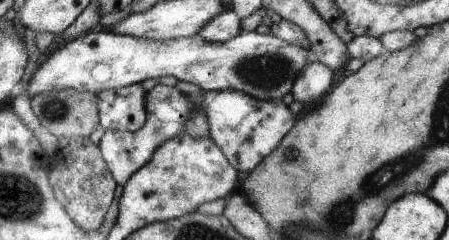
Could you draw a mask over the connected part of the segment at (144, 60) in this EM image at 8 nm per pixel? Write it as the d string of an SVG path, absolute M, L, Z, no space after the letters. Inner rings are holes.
M97 27L62 43L50 53L31 74L25 92L31 98L52 89L74 89L97 94L104 89L141 83L144 79L172 76L178 81L199 86L202 92L232 89L257 99L276 101L290 93L294 79L310 58L313 59L310 48L256 31L242 31L221 43L208 42L196 35L155 41Z

